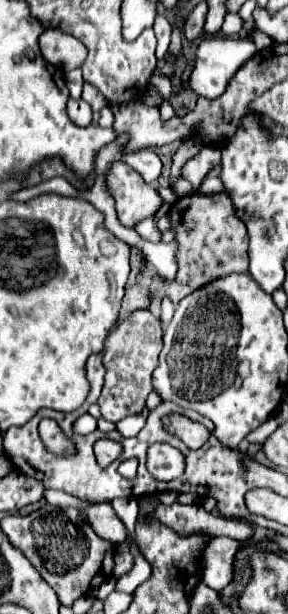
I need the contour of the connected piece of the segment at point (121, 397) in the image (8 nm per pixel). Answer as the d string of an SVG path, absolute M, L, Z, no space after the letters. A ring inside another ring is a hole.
M135 311L129 319L119 323L105 341L105 385L99 397L101 415L107 421L121 421L127 415L141 413L145 407L145 399L151 393L151 373L157 367L157 357L163 347L163 327L161 321L151 311Z

